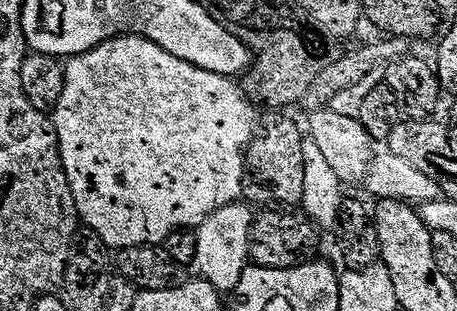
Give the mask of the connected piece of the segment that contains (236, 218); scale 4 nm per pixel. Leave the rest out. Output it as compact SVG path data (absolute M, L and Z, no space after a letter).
M236 203L226 205L217 210L209 219L205 219L203 224L198 226L195 237L195 265L199 268L198 276L220 293L220 295L234 294L237 283L241 283L243 270L248 268L249 254L251 252L250 235L253 228L252 206L247 203Z

